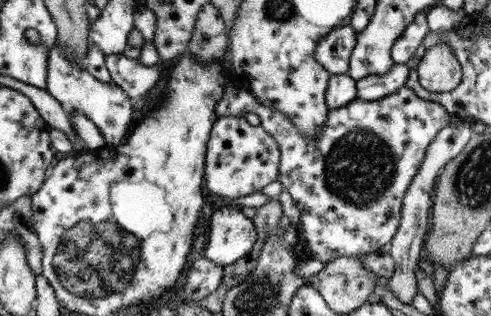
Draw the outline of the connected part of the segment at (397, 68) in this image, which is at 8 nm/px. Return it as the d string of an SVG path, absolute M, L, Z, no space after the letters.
M392 63L392 69L382 75L368 75L356 81L356 94L364 101L378 101L387 95L392 95L408 81L408 66Z

